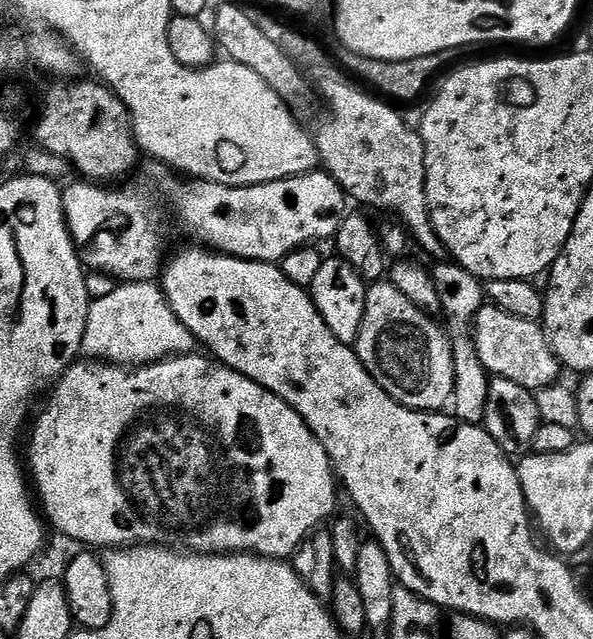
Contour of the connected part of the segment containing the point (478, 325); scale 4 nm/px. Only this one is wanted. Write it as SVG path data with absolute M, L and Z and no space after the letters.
M486 304L476 314L472 339L478 360L492 378L514 380L514 384L522 384L522 388L533 392L557 385L559 378L556 377L562 374L562 367L556 353L548 347L548 338L540 322L518 320L518 316L510 316L510 312Z

